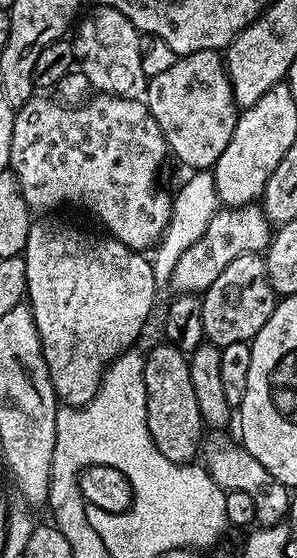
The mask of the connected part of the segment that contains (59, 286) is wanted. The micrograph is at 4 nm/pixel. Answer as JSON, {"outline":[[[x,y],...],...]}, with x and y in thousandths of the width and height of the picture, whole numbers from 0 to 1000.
{"outline":[[[121,394],[101,423],[88,423],[74,457],[88,473],[88,545],[108,556],[141,609],[155,659],[168,659],[192,715],[222,728],[286,728],[320,710],[364,654],[458,616],[525,548],[532,507],[508,468],[475,450],[441,448],[360,418],[333,418],[293,419],[256,405]]]}

